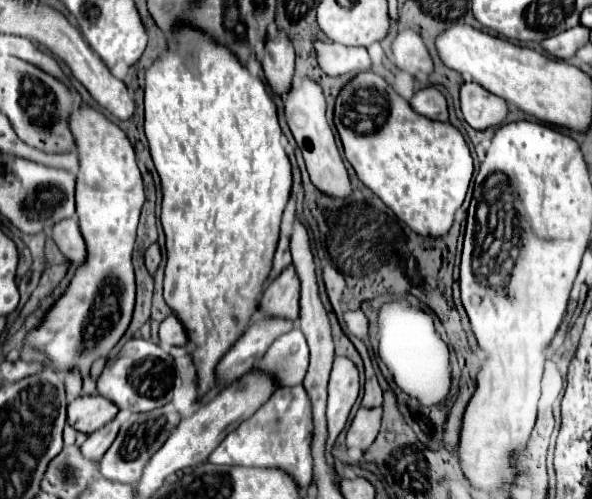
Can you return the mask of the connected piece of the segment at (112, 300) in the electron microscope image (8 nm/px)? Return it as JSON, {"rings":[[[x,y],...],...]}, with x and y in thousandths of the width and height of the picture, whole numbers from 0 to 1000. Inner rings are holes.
{"rings":[[[144,206],[117,230],[117,242],[133,307],[133,451],[127,435],[106,439],[86,455],[86,479],[110,519],[127,531],[140,531],[144,523],[147,527],[137,535],[137,547],[123,555],[100,607],[93,607],[93,615],[79,627],[76,647],[46,671],[46,687],[79,707],[93,743],[127,735],[137,743],[137,752],[147,752],[154,727],[164,715],[184,711],[184,703],[198,691],[221,647],[228,615],[228,551],[221,507],[228,491],[235,427],[245,407],[245,387],[225,291],[191,242]]]}

